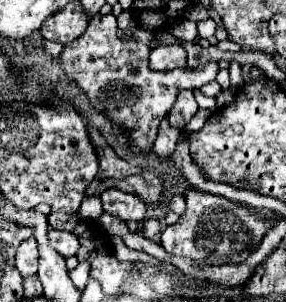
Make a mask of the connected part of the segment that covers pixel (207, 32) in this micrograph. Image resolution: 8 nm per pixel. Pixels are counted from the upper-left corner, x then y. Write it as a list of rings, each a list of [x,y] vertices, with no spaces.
[[[212,18],[198,22],[198,36],[212,42],[212,44],[214,44],[214,30],[216,30],[216,22]]]

